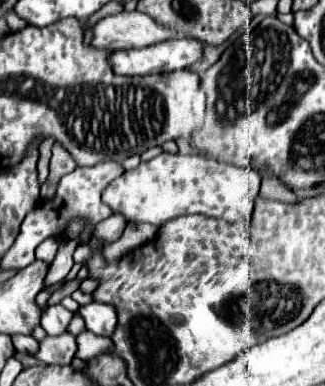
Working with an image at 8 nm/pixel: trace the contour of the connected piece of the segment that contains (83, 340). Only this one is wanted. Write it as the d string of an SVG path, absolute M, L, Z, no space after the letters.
M82 331L76 337L76 343L78 343L76 357L82 359L82 361L94 359L94 357L104 355L104 353L114 353L112 339L108 339L108 337L94 337L94 333L88 333L88 331Z

